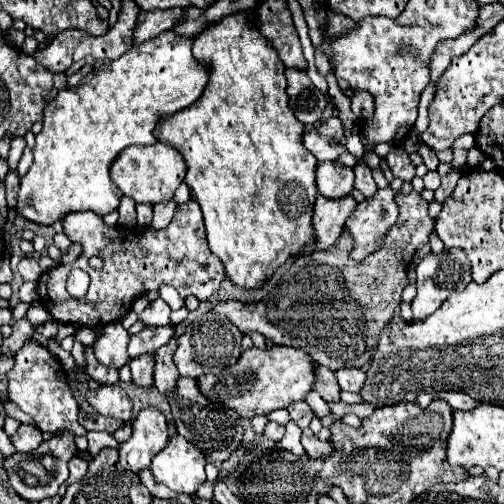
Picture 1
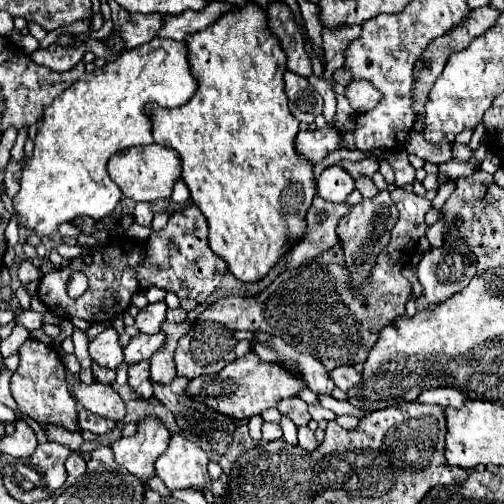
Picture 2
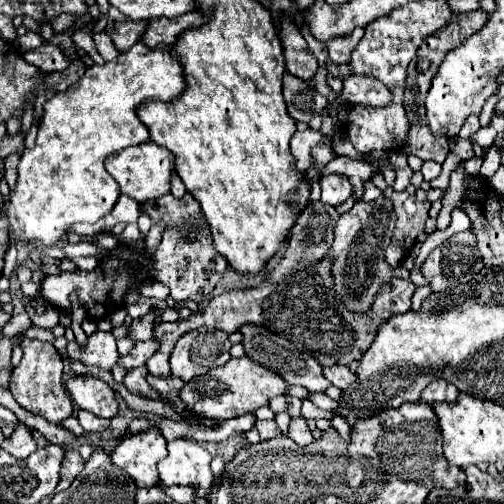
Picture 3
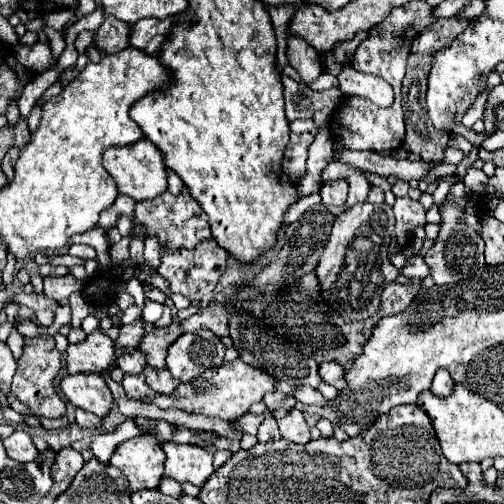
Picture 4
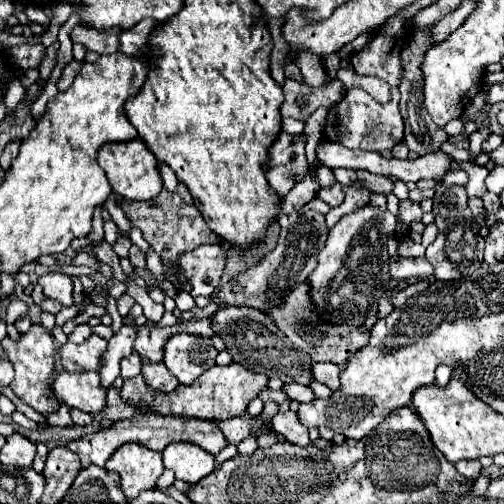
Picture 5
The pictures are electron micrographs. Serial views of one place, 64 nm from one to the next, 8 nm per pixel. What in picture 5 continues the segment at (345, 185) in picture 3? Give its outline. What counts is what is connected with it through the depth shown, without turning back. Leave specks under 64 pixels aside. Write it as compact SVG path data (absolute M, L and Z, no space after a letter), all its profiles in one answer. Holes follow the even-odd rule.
M336 182L334 186L320 190L320 192L318 192L318 198L320 198L320 200L324 200L330 208L340 206L340 204L342 204L342 200L344 200L344 188L342 188L342 184L338 184L338 182Z

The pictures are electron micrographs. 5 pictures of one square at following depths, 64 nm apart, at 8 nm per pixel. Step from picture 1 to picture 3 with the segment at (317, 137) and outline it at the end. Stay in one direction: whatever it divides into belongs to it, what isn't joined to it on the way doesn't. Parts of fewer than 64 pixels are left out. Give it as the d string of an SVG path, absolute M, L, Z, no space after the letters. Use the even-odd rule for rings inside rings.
M304 130L304 132L296 132L292 136L290 152L292 152L292 158L294 158L294 164L296 164L298 172L304 172L310 166L312 146L318 144L318 142L324 142L324 140L328 140L328 138L322 136L320 130Z

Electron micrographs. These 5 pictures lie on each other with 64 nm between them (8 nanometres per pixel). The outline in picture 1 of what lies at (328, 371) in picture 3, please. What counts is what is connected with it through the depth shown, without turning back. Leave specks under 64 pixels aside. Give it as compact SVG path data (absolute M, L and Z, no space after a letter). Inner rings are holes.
M340 368L340 372L334 372L338 384L346 392L360 392L366 380L366 372L358 368Z

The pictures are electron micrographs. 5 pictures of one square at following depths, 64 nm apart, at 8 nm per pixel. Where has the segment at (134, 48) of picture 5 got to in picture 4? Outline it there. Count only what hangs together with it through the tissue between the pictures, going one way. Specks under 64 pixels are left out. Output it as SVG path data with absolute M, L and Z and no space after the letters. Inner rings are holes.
M144 18L130 26L130 46L154 56L160 48L162 40L166 40L166 34L172 26L172 18L168 20L156 20L156 18Z

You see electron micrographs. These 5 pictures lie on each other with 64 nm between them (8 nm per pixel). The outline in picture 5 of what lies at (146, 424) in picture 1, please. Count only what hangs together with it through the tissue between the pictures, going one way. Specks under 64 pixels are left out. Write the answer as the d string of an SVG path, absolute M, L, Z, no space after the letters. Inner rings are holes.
M124 444L110 456L104 468L118 474L120 488L126 500L132 502L140 492L156 488L156 480L162 474L164 464L160 452L142 444Z

